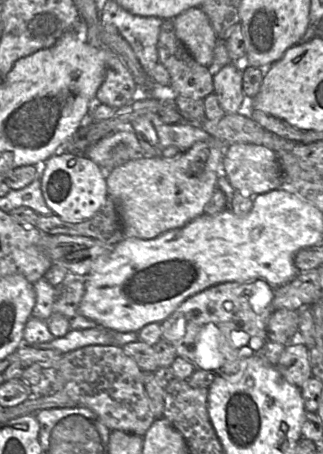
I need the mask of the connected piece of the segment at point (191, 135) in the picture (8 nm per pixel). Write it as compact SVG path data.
M158 113L146 116L148 116L156 130L162 149L175 146L181 152L184 152L190 149L195 143L207 141L213 137L203 129L182 120L177 124L166 124L160 119Z

